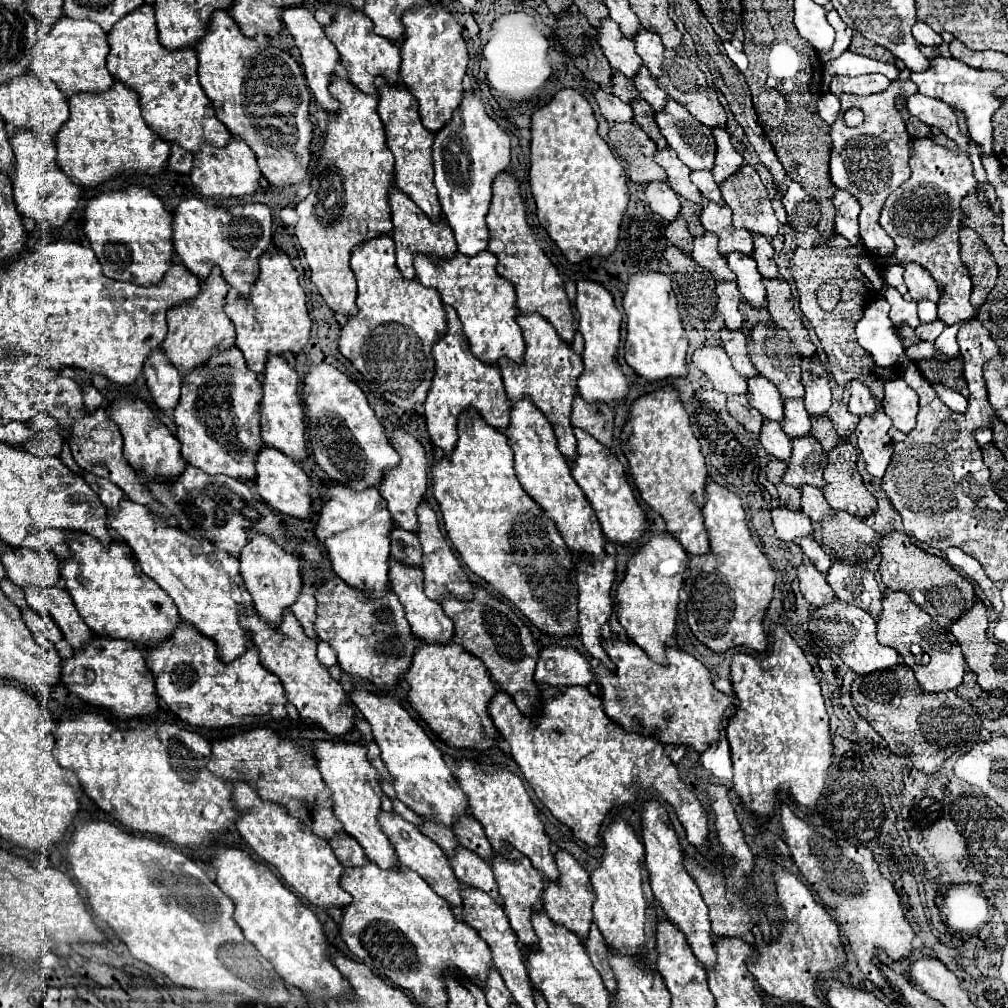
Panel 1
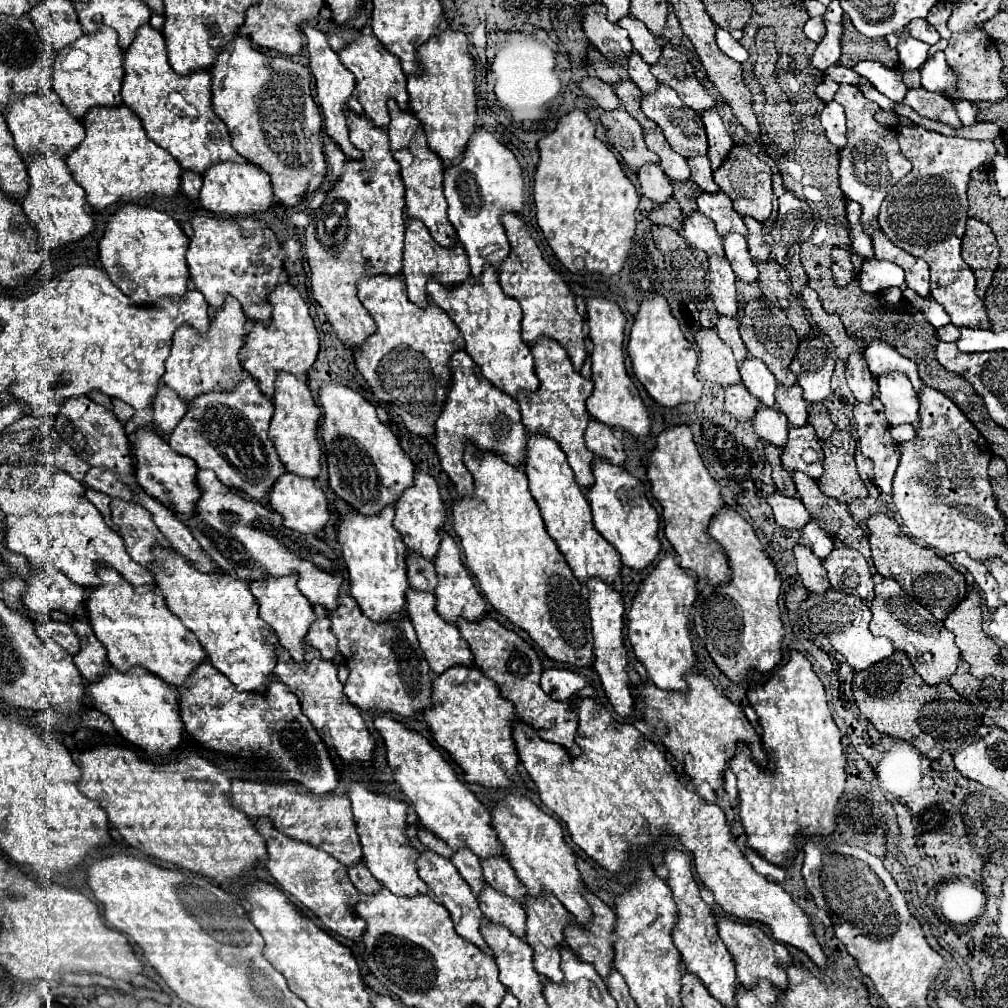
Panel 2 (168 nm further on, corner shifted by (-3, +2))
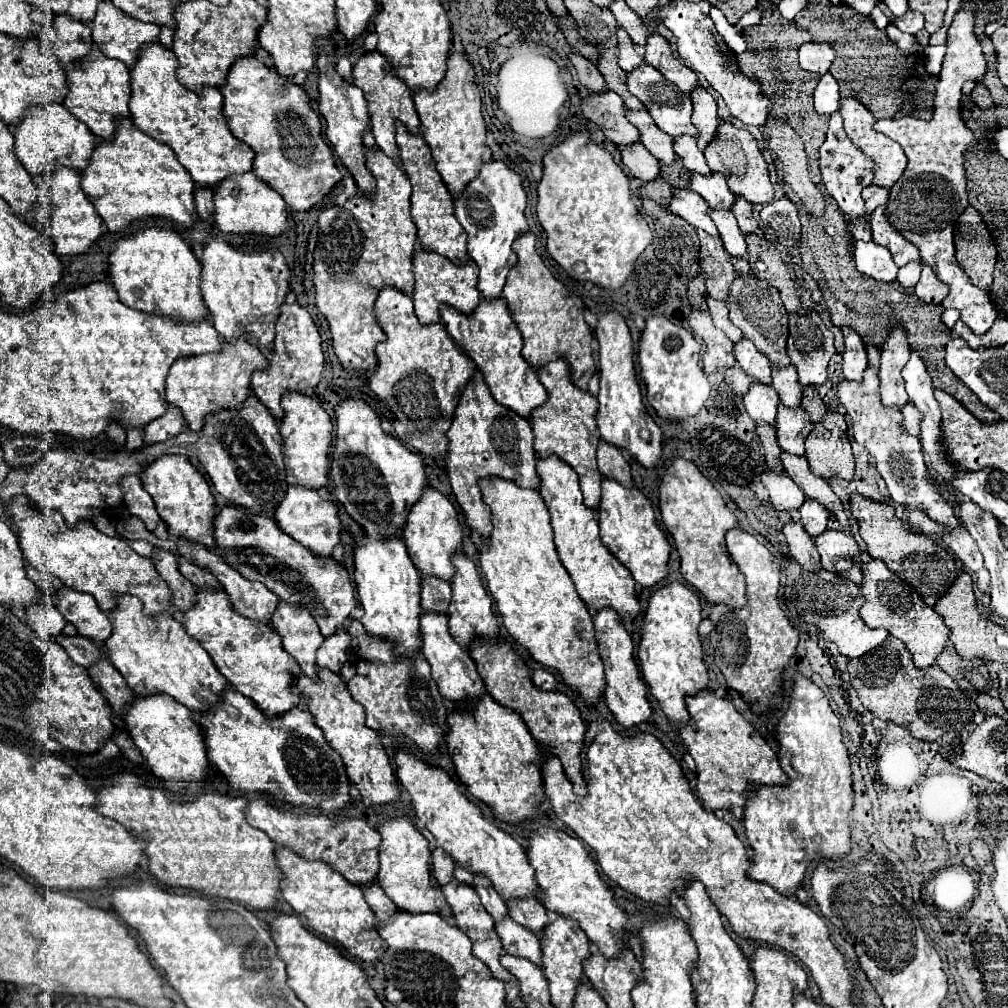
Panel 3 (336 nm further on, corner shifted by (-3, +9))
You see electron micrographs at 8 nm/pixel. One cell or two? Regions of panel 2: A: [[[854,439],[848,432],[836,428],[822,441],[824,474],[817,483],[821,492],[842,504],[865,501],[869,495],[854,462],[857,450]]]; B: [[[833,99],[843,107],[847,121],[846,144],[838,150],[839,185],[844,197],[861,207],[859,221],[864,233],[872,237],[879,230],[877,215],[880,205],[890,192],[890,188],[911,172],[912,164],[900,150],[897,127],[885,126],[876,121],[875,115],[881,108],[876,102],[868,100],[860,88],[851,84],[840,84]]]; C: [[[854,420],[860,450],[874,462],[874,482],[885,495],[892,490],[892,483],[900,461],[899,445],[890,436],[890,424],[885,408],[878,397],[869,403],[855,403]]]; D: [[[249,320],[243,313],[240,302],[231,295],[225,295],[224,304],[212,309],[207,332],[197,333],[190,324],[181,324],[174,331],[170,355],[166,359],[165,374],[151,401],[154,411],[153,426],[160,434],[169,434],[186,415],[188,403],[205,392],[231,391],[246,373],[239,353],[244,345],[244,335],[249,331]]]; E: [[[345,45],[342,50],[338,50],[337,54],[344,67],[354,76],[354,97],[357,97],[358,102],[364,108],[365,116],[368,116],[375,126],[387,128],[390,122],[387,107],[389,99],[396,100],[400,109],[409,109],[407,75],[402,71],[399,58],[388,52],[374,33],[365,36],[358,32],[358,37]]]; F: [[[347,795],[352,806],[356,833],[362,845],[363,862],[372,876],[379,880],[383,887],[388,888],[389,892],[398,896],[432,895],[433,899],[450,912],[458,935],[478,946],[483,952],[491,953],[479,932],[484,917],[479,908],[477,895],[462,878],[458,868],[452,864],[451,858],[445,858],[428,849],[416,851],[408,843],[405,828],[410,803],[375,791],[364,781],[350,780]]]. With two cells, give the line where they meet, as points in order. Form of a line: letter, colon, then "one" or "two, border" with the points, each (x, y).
A: one
B: one
C: one
D: two, border (161, 381), (174, 390), (187, 403)
E: one
F: two, border (419, 851), (414, 864), (417, 874), (430, 893)

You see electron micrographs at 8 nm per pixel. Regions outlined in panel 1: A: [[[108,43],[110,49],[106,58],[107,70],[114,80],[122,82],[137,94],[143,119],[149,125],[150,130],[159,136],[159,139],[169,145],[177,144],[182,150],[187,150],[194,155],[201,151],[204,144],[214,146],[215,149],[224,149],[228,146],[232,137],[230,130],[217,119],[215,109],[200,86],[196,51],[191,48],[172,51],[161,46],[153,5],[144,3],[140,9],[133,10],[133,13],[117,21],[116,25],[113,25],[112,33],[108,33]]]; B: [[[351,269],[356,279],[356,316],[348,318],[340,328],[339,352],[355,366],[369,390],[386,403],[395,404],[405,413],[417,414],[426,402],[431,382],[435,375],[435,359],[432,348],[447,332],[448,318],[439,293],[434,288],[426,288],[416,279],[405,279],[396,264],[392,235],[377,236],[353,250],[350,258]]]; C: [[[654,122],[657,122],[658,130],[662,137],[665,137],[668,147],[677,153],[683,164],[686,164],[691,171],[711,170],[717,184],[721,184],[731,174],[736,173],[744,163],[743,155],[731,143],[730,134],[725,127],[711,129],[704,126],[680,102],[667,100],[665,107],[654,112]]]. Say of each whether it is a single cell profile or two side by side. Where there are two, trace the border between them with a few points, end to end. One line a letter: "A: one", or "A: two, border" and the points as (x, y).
A: one
B: one
C: two, border (712, 129), (710, 131), (715, 145), (715, 153), (711, 169)

